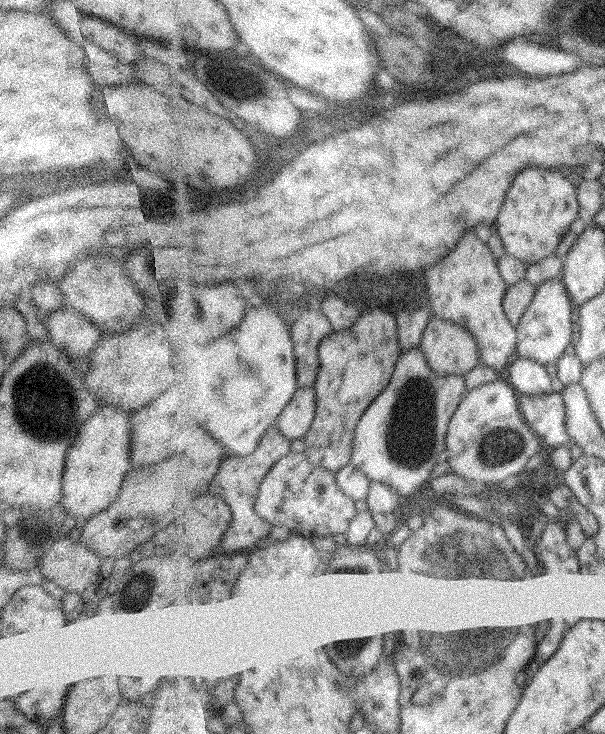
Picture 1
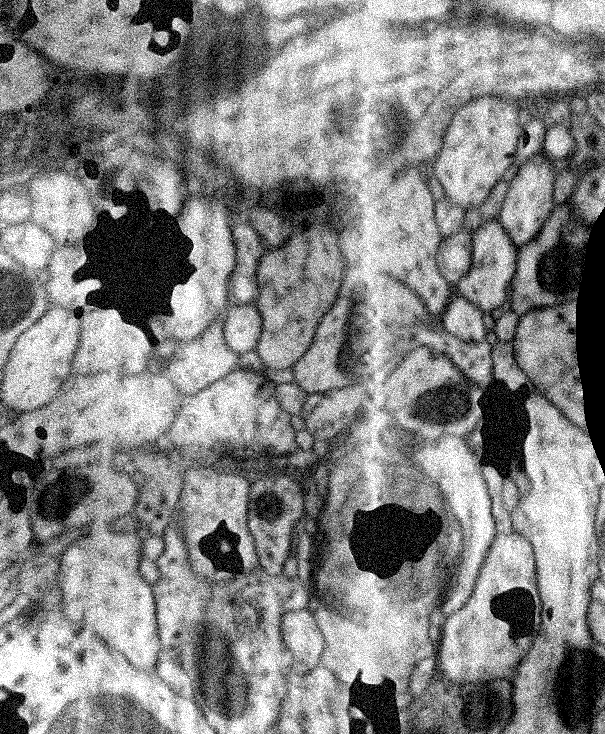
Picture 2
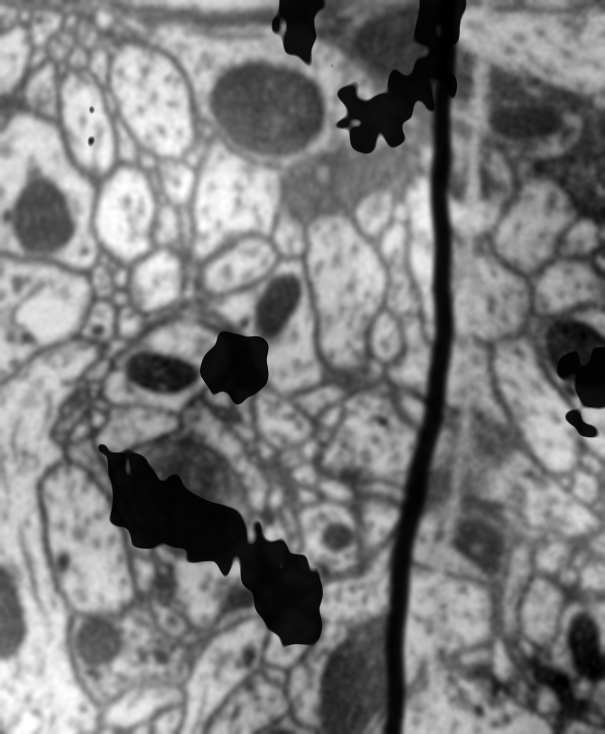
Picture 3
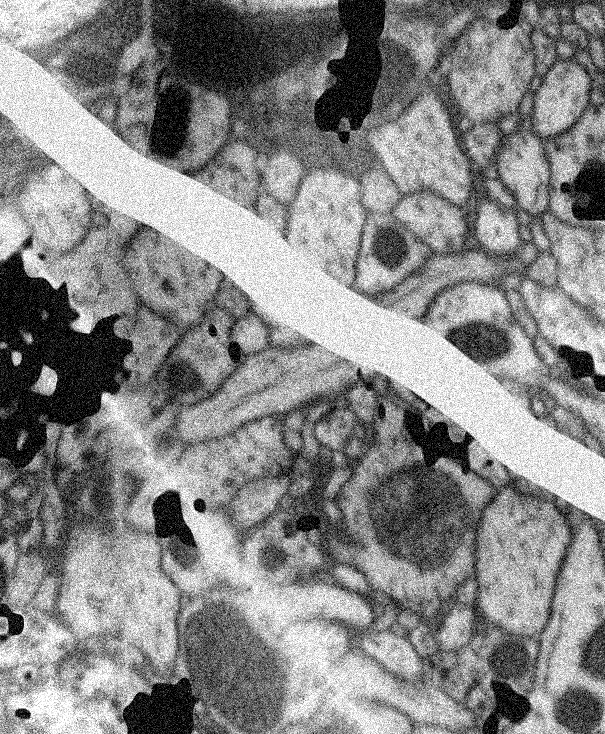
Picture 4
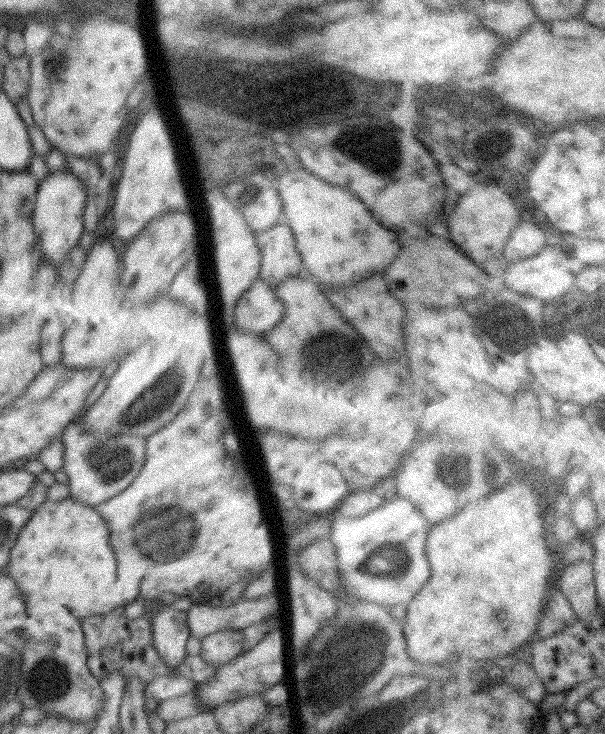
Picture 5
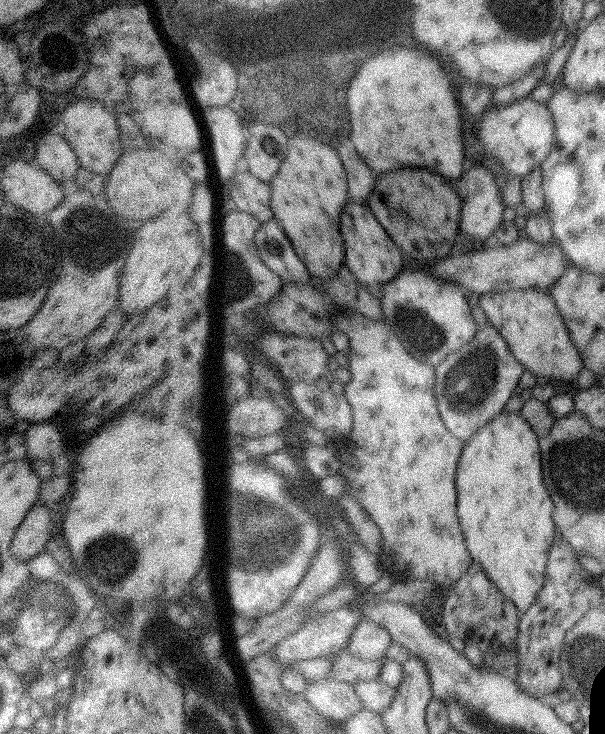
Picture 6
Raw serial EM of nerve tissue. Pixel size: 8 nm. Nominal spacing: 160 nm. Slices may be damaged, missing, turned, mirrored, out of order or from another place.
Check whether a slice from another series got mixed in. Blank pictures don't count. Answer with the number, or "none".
none

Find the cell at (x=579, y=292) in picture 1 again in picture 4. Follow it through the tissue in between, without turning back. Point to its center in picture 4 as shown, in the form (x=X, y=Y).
(x=562, y=99)

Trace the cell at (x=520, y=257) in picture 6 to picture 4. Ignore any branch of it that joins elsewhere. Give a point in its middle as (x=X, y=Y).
(x=272, y=382)

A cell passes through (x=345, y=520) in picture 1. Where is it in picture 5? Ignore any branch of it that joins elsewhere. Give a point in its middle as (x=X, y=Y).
(x=369, y=446)

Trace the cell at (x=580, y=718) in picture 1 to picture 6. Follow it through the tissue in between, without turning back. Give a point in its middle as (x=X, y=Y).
(x=507, y=522)

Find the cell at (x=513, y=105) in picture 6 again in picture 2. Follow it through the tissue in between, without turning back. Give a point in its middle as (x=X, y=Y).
(x=494, y=255)

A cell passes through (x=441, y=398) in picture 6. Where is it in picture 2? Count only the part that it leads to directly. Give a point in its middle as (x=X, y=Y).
(x=452, y=466)

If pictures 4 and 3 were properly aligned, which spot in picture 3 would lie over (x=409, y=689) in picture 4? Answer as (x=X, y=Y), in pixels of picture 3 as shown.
(x=218, y=675)

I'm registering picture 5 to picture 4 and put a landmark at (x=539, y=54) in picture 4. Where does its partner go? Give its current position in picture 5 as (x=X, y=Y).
(x=24, y=95)

